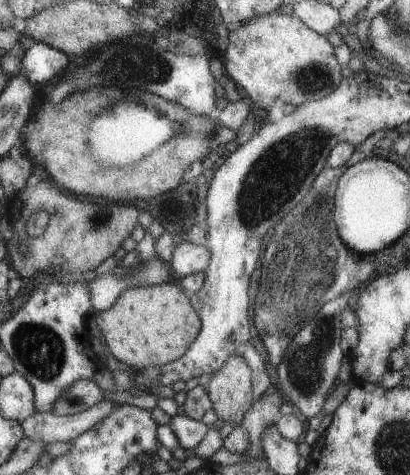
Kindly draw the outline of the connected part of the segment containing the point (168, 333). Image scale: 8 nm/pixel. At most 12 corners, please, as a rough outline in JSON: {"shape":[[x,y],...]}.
{"shape":[[177,281],[92,315],[131,369],[181,357],[200,328]]}

